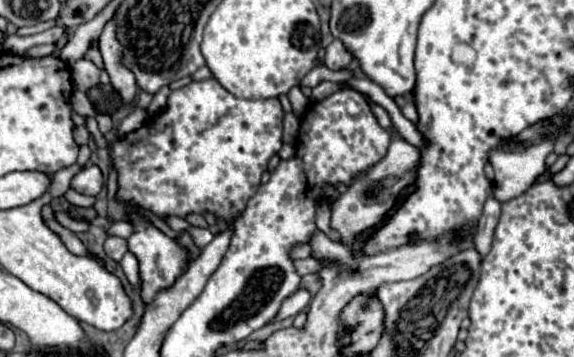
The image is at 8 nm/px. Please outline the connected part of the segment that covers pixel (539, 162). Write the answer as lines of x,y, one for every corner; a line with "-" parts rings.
548,137
540,145
532,145
522,151
490,149
490,163
494,167
492,195
504,203
526,193
534,181
546,171
544,159
554,147
554,137

